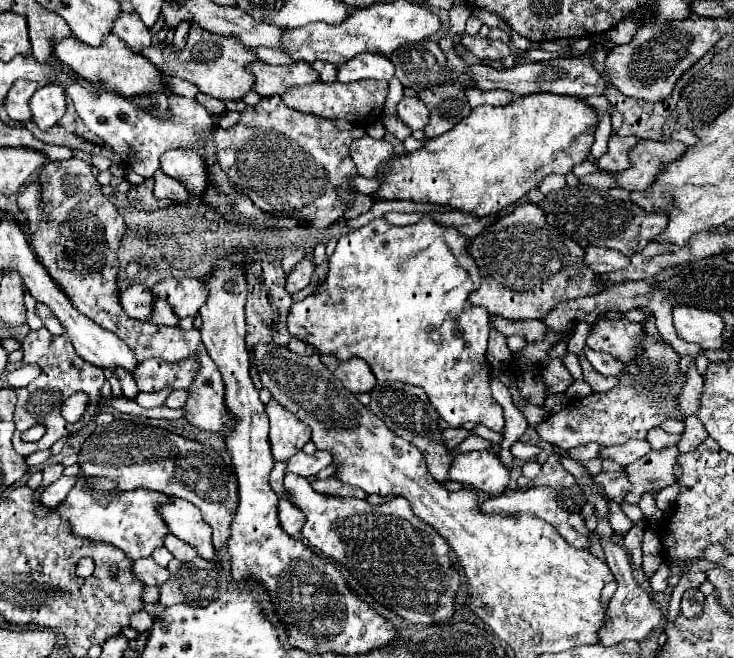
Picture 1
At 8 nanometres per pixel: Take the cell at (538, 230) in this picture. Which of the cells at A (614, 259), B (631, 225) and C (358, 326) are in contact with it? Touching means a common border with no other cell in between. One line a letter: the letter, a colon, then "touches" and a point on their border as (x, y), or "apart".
A: touches (589, 267)
B: touches (546, 220)
C: touches (480, 281)

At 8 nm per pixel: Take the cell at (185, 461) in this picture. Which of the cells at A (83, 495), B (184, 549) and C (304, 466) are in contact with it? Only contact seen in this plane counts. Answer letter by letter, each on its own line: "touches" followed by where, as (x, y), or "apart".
A: touches (146, 488)
B: apart
C: apart

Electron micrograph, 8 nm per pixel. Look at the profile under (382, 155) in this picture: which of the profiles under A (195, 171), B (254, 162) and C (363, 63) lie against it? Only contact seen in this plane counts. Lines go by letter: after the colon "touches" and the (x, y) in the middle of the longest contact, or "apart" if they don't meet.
A: apart
B: touches (350, 154)
C: apart

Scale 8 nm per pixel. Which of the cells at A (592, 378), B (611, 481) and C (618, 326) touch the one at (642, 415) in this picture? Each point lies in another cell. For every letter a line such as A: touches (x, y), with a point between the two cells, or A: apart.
A: touches (609, 389)
B: apart
C: touches (640, 349)

